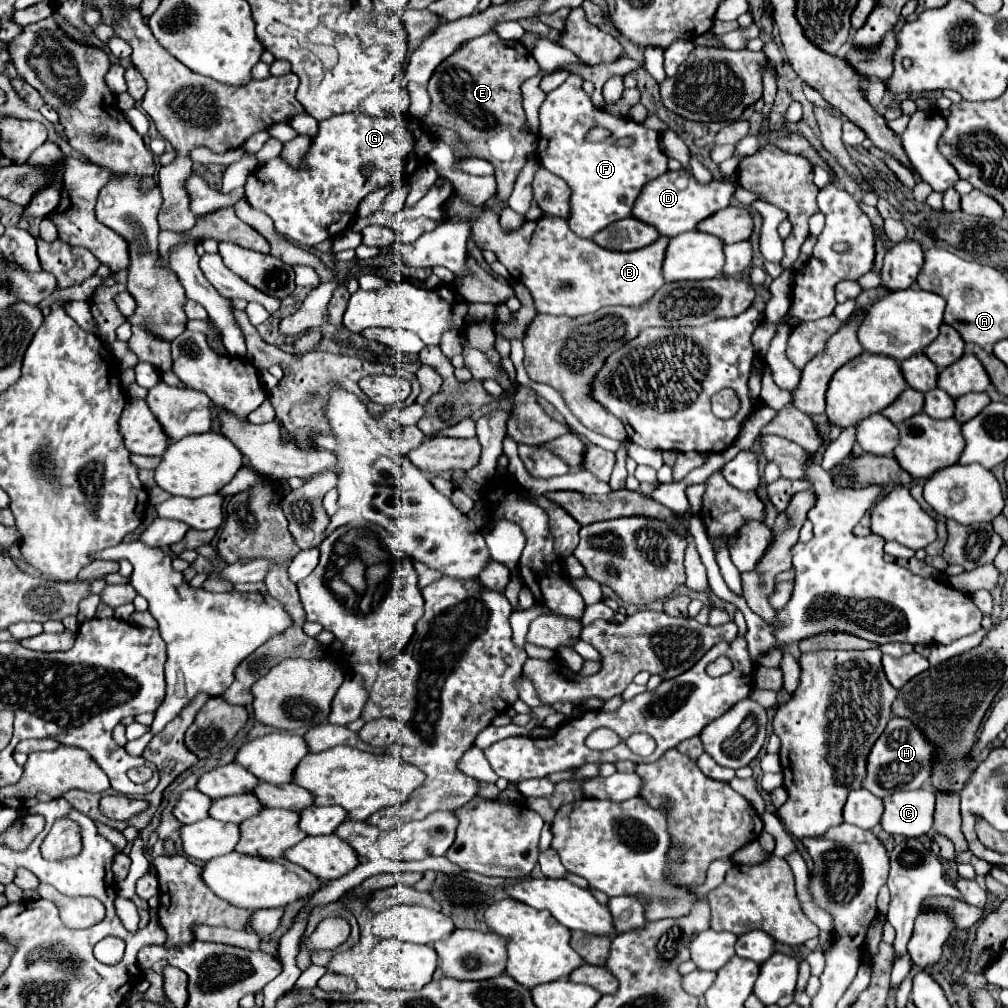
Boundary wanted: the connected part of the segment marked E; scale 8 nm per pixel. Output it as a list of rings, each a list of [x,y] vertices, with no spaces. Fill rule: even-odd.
[[[489,32],[469,40],[469,44],[463,44],[461,50],[443,60],[427,84],[431,110],[421,122],[431,134],[437,134],[441,128],[453,130],[469,156],[483,158],[495,166],[497,202],[505,202],[511,196],[513,180],[517,180],[517,172],[525,166],[527,152],[535,150],[537,138],[521,132],[525,122],[521,84],[537,72],[535,58],[521,42],[507,42]]]

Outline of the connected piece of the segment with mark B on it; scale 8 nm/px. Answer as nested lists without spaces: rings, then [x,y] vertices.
[[[451,196],[443,204],[443,212],[445,212],[447,218],[463,216],[467,212],[475,218],[473,224],[471,224],[471,236],[475,238],[477,246],[483,248],[483,250],[493,250],[497,260],[509,270],[513,280],[517,280],[517,282],[521,282],[529,288],[537,312],[577,318],[577,316],[593,314],[599,308],[613,306],[613,304],[639,306],[639,304],[645,304],[647,300],[651,300],[651,296],[665,284],[663,276],[661,276],[661,264],[663,264],[663,258],[665,258],[665,248],[667,248],[669,238],[659,238],[653,244],[639,248],[639,250],[633,250],[633,252],[613,252],[613,250],[605,250],[605,248],[597,246],[593,240],[579,238],[577,234],[569,232],[567,220],[557,218],[557,216],[543,216],[539,220],[527,220],[519,230],[503,232],[501,226],[499,226],[497,212],[489,210],[487,206],[483,206],[481,210],[473,210],[463,200]]]

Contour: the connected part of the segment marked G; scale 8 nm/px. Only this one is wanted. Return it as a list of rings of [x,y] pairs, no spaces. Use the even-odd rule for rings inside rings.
[[[361,112],[331,116],[319,122],[317,136],[313,136],[303,158],[303,166],[307,168],[293,168],[287,160],[277,156],[249,174],[245,182],[245,196],[253,208],[265,212],[273,220],[275,230],[281,236],[311,248],[349,228],[359,202],[375,188],[385,186],[387,172],[395,164],[403,164],[405,172],[413,170],[407,168],[405,162],[415,150],[415,136],[409,124],[411,120],[407,120],[405,142],[403,118],[371,118]],[[367,162],[375,166],[369,180],[365,180],[359,172]]]

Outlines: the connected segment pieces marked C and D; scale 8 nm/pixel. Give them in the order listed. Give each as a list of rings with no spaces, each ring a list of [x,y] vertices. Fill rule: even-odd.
[[[929,788],[913,792],[893,792],[883,798],[883,816],[879,826],[887,834],[899,834],[903,838],[927,836],[933,828],[935,796]]]
[[[677,170],[677,172],[667,172],[641,190],[639,198],[635,200],[633,206],[633,218],[657,228],[659,236],[677,236],[687,230],[695,230],[697,222],[705,220],[707,216],[715,214],[717,210],[729,206],[729,200],[733,196],[735,188],[729,178],[723,180],[713,180],[711,184],[699,184],[691,172],[687,170]]]

